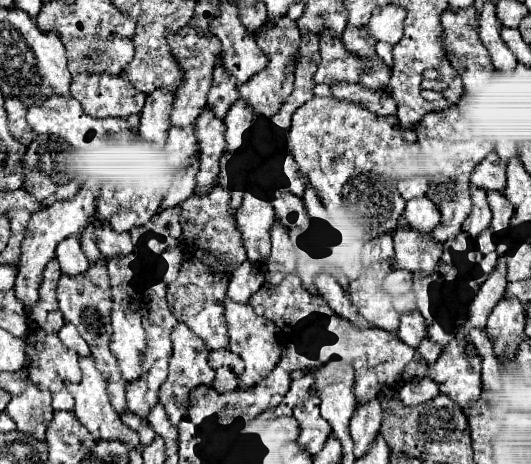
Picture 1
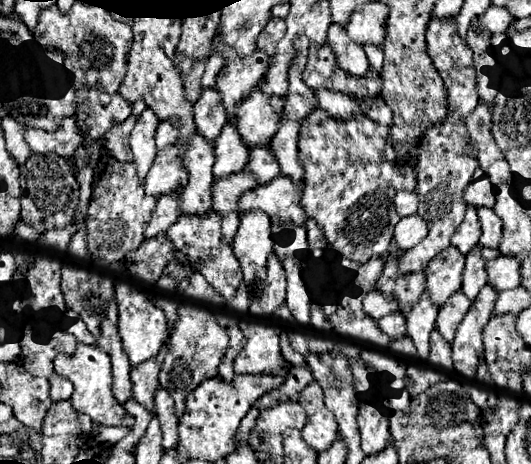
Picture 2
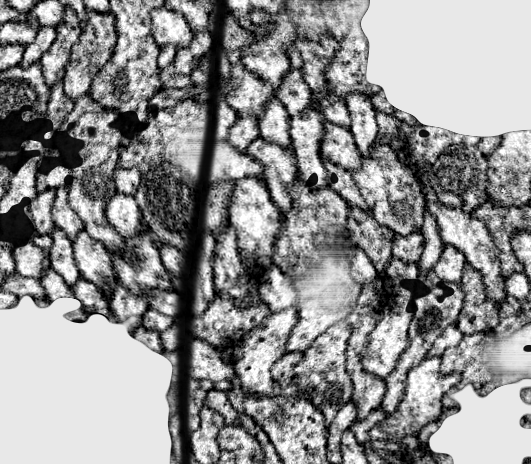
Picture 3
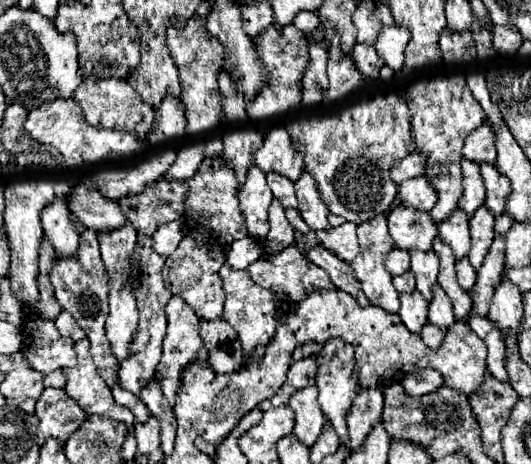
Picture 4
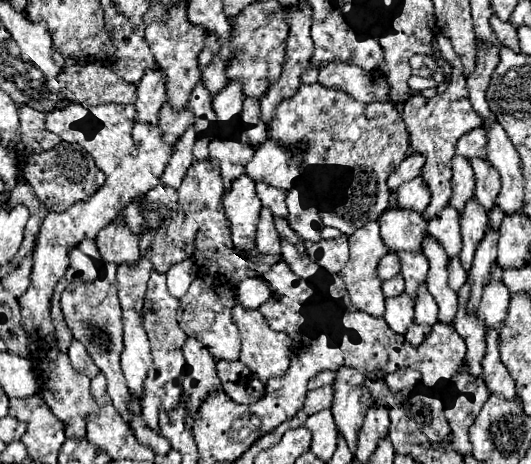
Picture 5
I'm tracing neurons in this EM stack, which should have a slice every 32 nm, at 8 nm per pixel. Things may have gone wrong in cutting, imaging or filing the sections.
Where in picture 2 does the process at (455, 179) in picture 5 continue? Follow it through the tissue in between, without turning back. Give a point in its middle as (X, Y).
(466, 236)

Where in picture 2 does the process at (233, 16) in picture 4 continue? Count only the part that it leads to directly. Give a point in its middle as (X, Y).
(240, 76)

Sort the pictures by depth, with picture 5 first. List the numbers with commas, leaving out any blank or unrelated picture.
5, 4, 1, 3, 2

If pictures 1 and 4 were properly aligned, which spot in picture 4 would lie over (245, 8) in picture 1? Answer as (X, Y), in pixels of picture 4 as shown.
(247, 11)

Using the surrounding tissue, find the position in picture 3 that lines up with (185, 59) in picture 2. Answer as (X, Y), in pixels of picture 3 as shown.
(320, 44)

